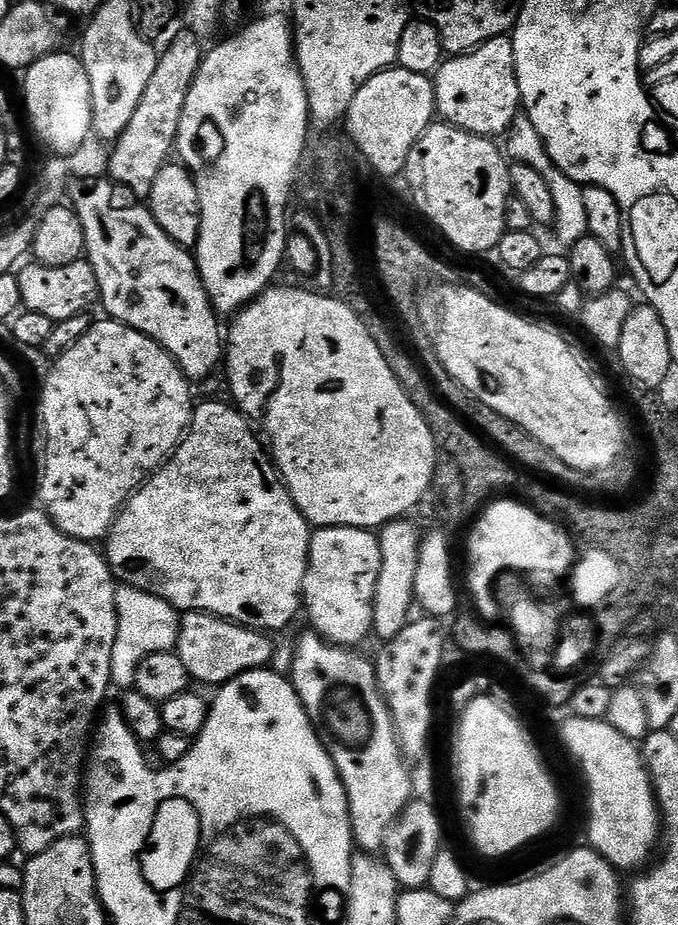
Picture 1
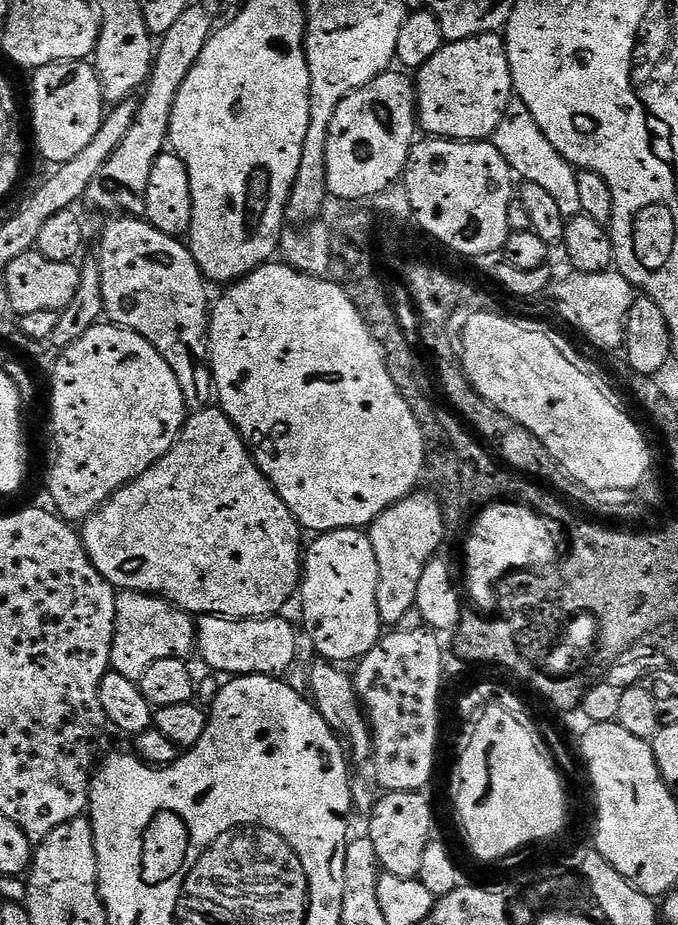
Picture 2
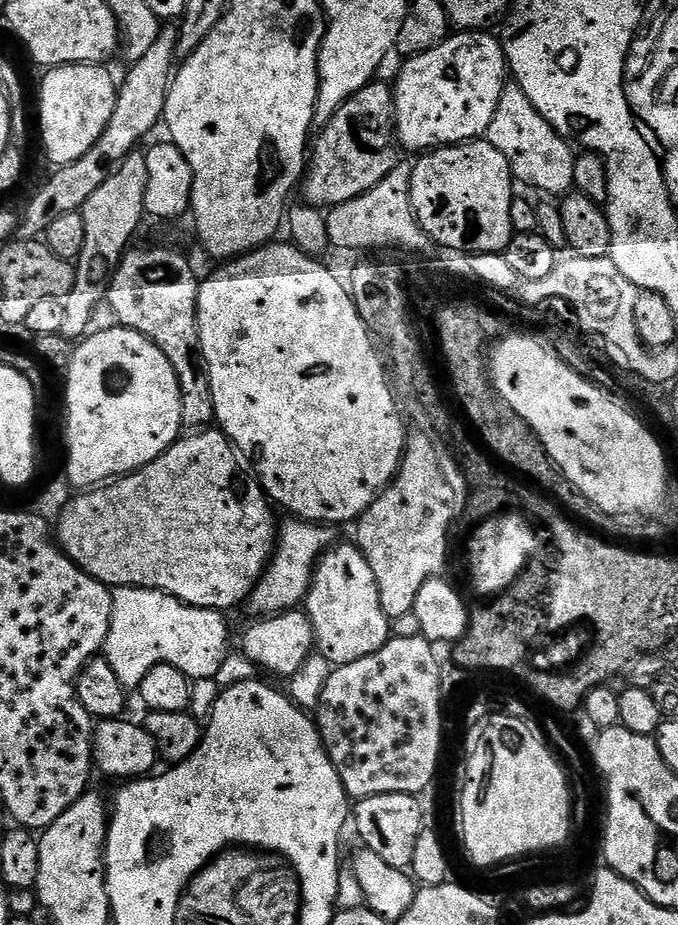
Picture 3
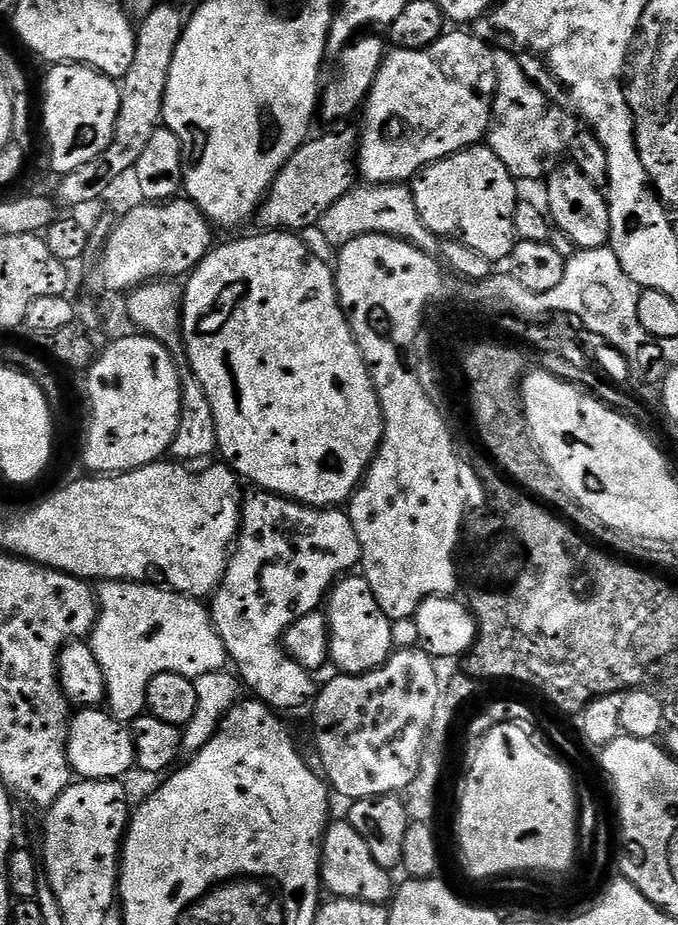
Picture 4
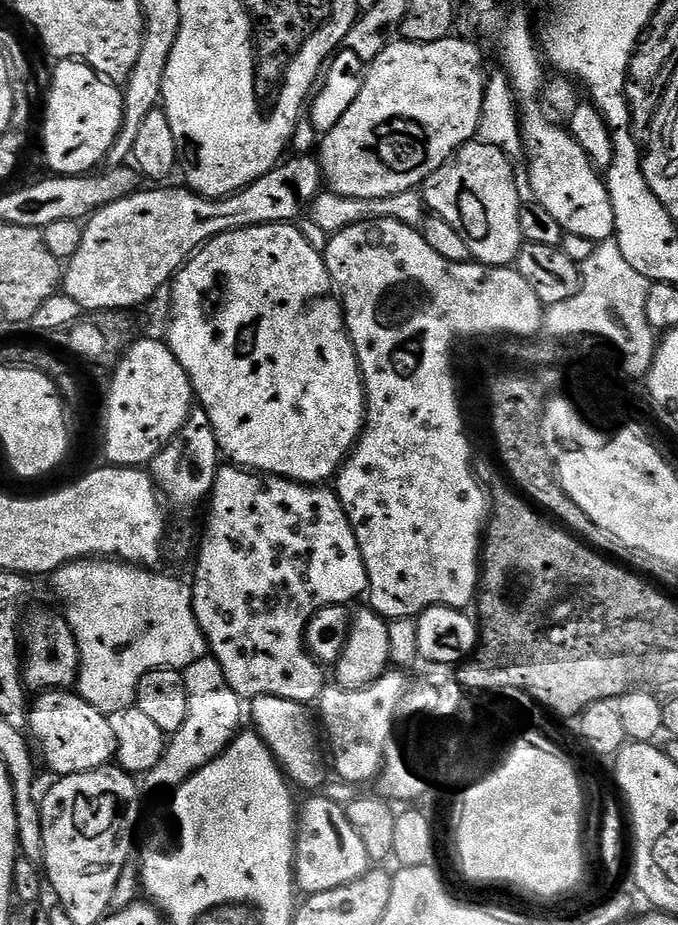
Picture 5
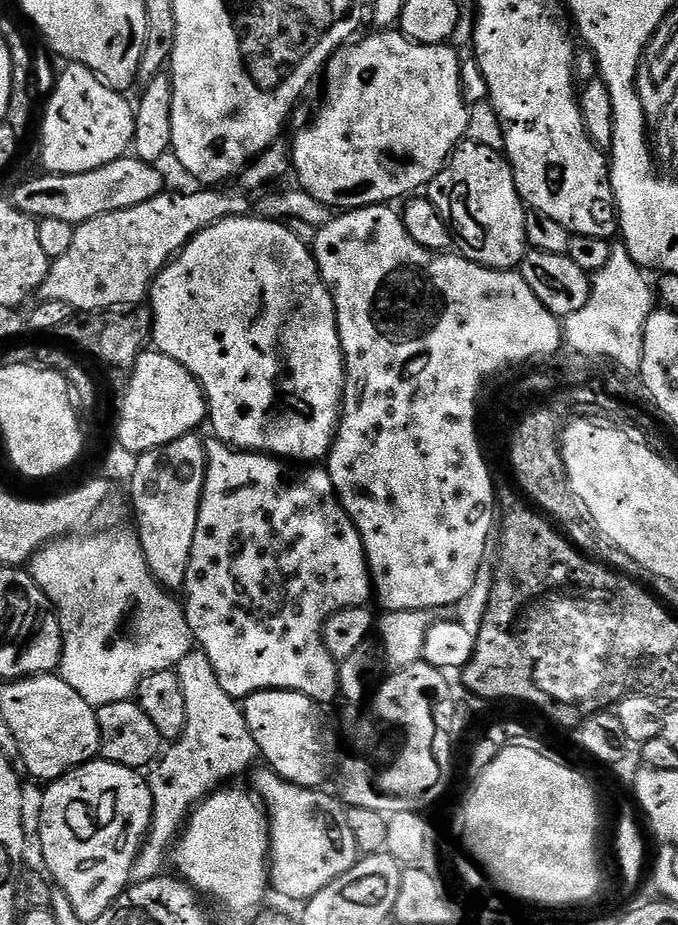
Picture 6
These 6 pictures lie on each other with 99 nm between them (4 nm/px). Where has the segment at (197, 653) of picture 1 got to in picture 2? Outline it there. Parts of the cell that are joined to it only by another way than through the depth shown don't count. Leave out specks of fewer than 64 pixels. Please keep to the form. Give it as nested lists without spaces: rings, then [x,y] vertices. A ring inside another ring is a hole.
[[[283,615],[262,620],[227,620],[224,616],[200,616],[196,624],[198,656],[213,673],[229,672],[229,677],[283,677],[296,660],[296,628]]]

